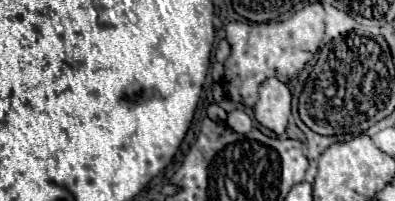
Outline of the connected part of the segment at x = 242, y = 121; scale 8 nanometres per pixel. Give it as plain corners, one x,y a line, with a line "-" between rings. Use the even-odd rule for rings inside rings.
232,111
232,113
228,113
226,125
232,131
236,131
236,133
248,133
252,129
252,121
250,121
250,117
244,111

